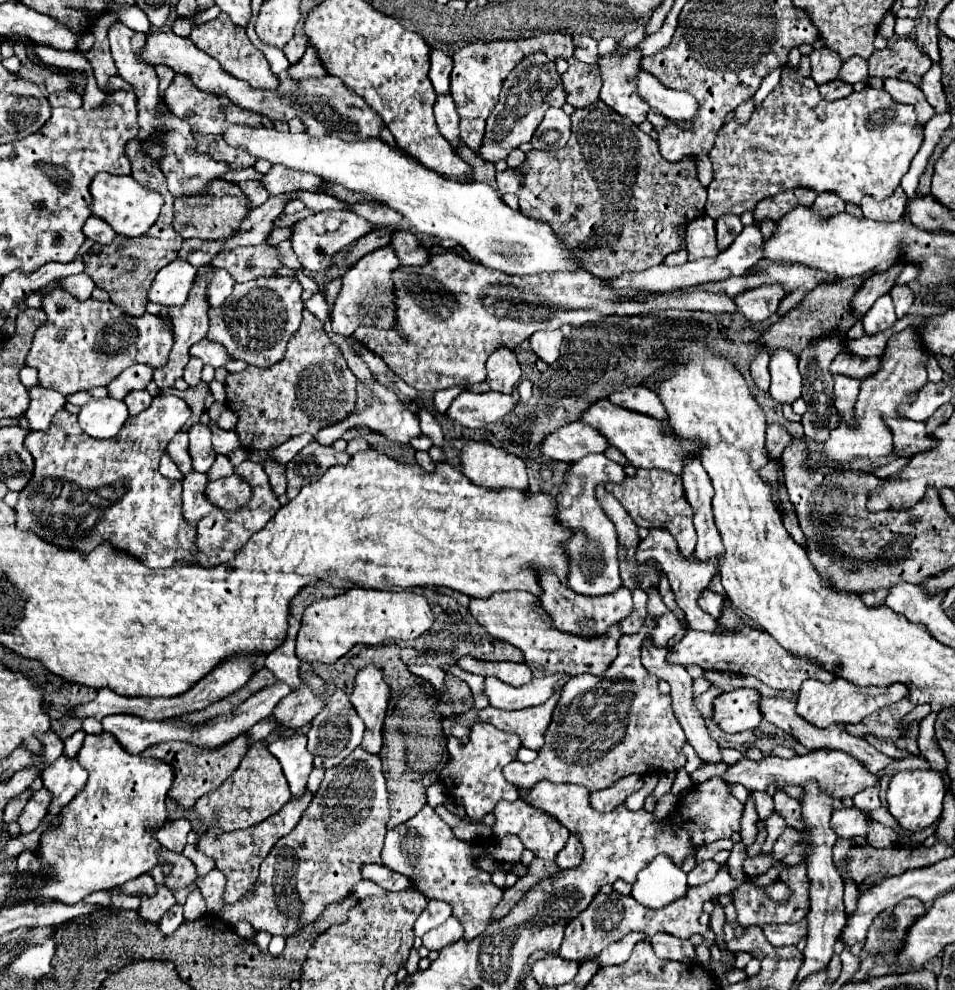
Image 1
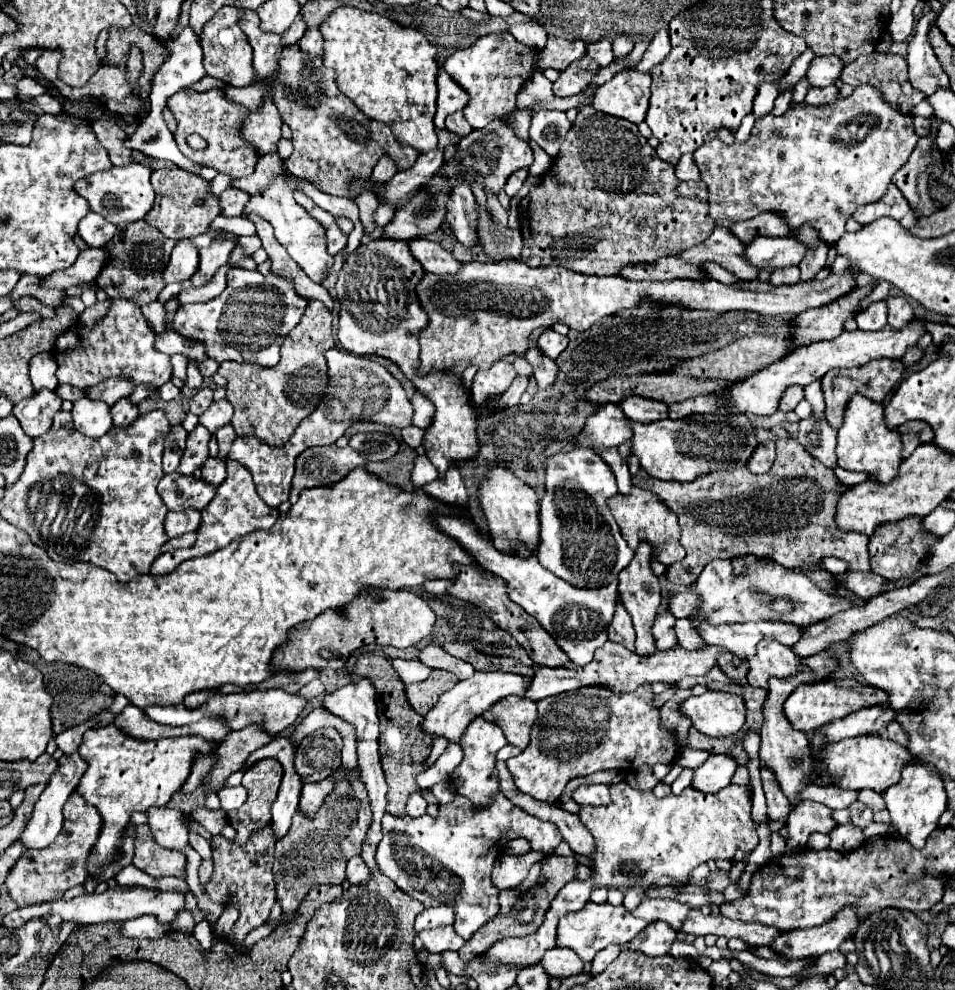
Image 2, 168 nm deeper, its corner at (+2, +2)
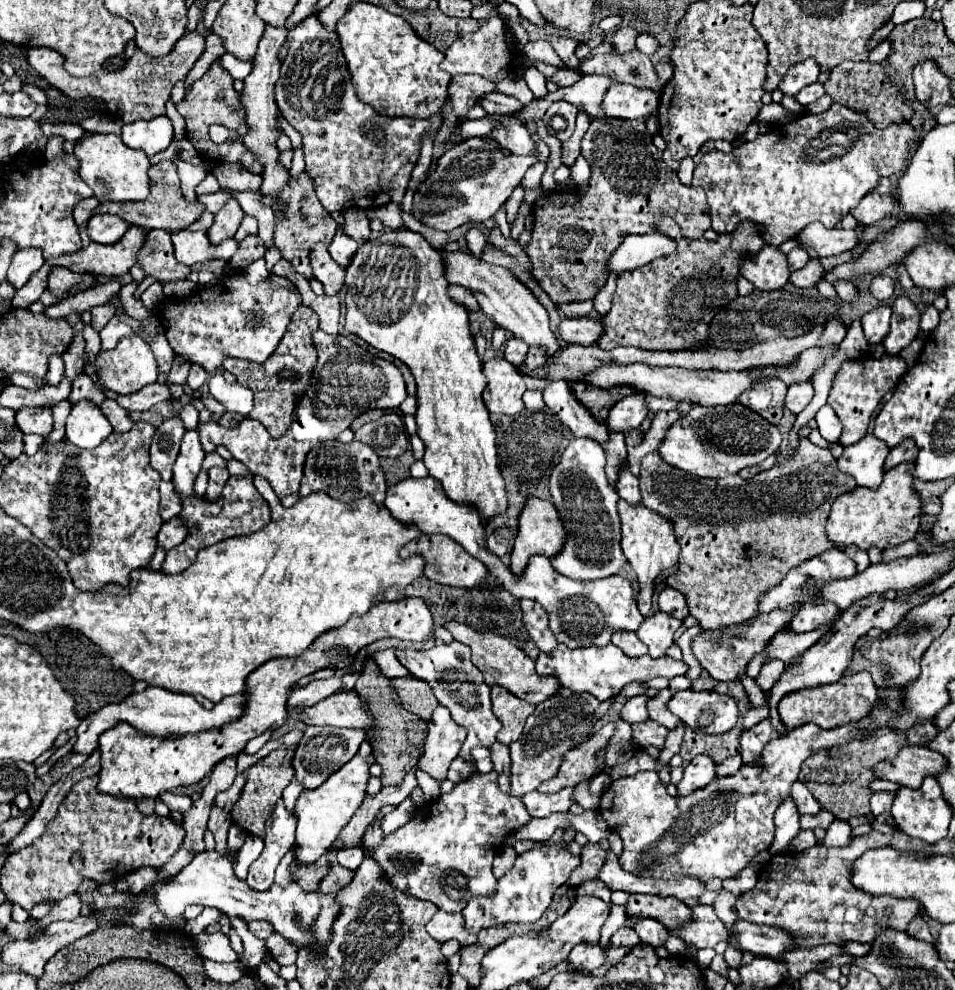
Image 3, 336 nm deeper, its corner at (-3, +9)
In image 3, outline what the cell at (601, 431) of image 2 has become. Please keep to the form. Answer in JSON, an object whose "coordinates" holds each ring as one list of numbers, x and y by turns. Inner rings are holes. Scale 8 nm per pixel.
{"coordinates":[[642,394,626,396,610,408,610,414,606,418,606,426,612,432,626,432,626,430,638,428,642,424,642,420,646,418,646,414,648,414,648,408,644,404]]}

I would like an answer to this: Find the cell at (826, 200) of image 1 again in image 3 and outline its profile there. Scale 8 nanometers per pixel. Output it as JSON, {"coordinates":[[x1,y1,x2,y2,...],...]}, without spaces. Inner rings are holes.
{"coordinates":[[812,258,804,268,796,270,790,274,790,282,794,286,800,286,800,288,808,288,808,286,814,286,824,274,824,268,820,264,818,258]]}

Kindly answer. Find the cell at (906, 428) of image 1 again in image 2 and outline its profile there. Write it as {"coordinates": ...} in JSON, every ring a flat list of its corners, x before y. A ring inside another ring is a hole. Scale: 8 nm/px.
{"coordinates":[[861,395,853,397,849,401,849,407,845,411,843,425,839,429,839,443,837,443,837,457,839,467,847,471,861,471,869,477,887,483,897,475,897,469,901,465,901,437,897,437,895,429,885,427,883,423,883,405,873,403]]}

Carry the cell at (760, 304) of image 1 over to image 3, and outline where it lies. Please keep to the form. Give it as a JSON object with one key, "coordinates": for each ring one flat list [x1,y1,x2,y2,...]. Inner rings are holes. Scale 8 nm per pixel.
{"coordinates":[[794,248,794,250,788,254,788,268,794,272,794,270,798,270,798,268,806,266,806,262,808,262,808,260,810,260,810,256,808,256,804,250]]}

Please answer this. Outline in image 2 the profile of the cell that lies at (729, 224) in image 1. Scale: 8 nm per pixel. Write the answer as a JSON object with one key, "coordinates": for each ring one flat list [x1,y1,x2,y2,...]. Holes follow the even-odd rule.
{"coordinates":[[717,227,705,243,681,251,675,257,695,265,701,265,705,261,719,263,741,281,755,281,759,277,759,269,749,265,749,261,745,259,745,245,737,241,733,233,727,233,725,227]]}

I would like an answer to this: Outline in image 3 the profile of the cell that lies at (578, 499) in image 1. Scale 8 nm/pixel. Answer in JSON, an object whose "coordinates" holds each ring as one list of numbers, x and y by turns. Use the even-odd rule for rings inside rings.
{"coordinates":[[574,438,560,456,560,462,550,474,552,502,566,528,566,542,554,556,556,572,572,580,600,580,618,574,628,562,622,554,622,532,616,510,618,490,606,478,606,454,602,446,586,438]]}

